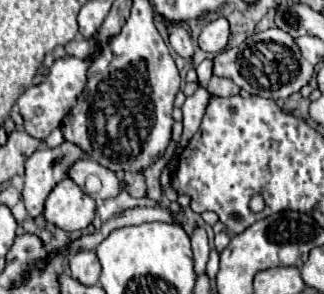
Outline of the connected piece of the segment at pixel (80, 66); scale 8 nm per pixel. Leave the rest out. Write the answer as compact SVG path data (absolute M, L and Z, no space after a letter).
M58 56L52 66L50 74L44 78L44 82L30 86L20 98L18 98L18 108L24 118L24 128L30 136L44 140L52 130L56 130L62 122L62 118L70 112L70 108L76 104L76 96L82 94L86 86L86 68L90 62L70 58L70 56Z

